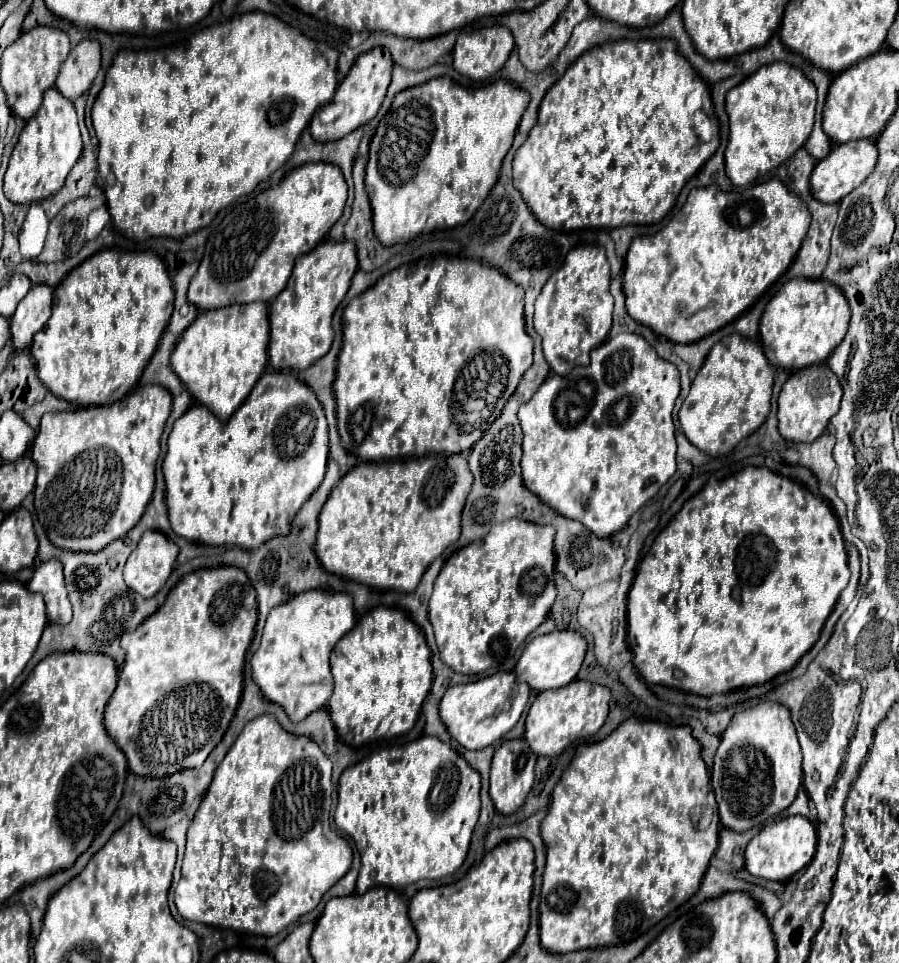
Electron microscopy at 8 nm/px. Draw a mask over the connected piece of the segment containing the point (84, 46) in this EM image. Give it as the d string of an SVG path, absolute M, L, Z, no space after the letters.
M83 40L79 42L69 58L65 60L55 88L67 98L77 100L83 92L87 92L101 68L101 48L97 40Z

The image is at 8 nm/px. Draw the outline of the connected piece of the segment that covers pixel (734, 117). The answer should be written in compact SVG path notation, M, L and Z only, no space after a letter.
M785 62L761 66L755 74L731 88L725 98L729 116L729 142L725 150L725 172L735 186L747 186L789 160L809 138L815 122L815 84Z

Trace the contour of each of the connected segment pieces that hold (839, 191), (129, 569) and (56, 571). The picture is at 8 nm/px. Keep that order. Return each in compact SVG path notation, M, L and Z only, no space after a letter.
M855 140L855 142L847 142L847 144L837 144L831 148L831 152L823 160L819 160L815 164L811 178L809 178L811 194L819 202L835 204L843 196L847 196L847 192L857 188L873 172L875 162L877 162L877 148L871 140Z
M147 530L125 564L125 584L143 598L153 598L173 572L177 554L179 548L173 540L163 532Z
M47 560L39 564L31 582L27 584L27 590L43 594L49 622L63 626L71 622L71 602L67 598L63 582L63 564L59 564L59 560Z

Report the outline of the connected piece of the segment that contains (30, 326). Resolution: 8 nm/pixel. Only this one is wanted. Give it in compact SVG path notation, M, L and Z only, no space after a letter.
M35 284L25 300L11 316L11 342L13 350L29 348L33 336L45 326L51 316L53 290L45 284Z

